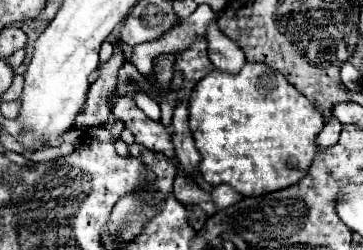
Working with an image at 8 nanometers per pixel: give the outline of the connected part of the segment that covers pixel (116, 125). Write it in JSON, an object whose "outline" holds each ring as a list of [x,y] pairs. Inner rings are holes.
{"outline":[[[109,117],[105,123],[101,123],[101,127],[103,129],[107,129],[111,135],[113,135],[113,139],[119,139],[119,133],[125,129],[125,125],[123,125],[123,121],[121,119],[117,119],[117,117]]]}

